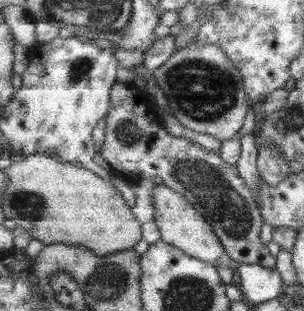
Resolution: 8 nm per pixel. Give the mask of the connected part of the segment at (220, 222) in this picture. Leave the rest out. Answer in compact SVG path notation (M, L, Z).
M118 82L114 85L101 147L105 161L112 170L135 184L161 178L163 184L180 192L205 216L232 259L275 270L277 259L270 254L261 237L265 218L256 195L246 185L238 167L226 162L219 152L206 150L198 142L170 134L163 127L158 109L152 104L150 95L131 84Z

